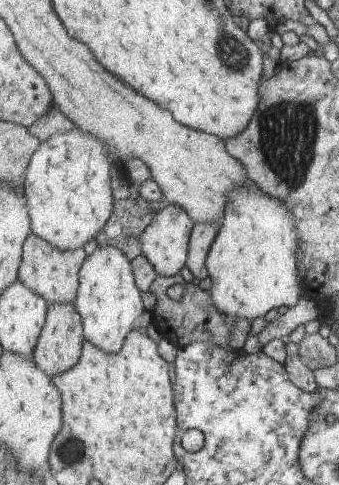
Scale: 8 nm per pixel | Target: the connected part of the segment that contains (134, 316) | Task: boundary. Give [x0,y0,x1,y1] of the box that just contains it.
[75,246,145,353]

